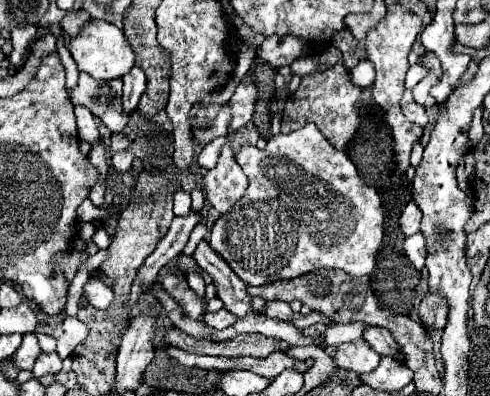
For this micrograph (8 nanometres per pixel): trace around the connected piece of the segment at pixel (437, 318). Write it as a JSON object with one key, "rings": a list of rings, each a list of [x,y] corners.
{"rings":[[[430,293],[420,303],[420,321],[428,329],[444,329],[448,317],[448,305],[438,293]]]}

